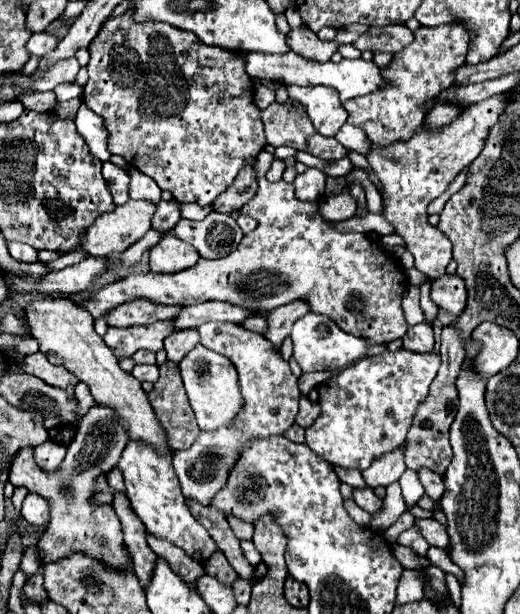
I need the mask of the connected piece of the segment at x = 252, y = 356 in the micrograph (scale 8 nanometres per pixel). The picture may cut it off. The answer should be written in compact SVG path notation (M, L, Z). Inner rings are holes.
M207 322L197 330L205 348L227 356L235 364L239 372L239 384L243 388L241 394L245 398L245 408L239 412L235 426L219 428L215 432L201 432L191 448L177 450L173 456L173 468L181 482L183 496L193 498L201 504L209 504L209 500L225 486L227 472L239 458L241 448L251 438L283 434L295 422L301 392L297 386L297 376L289 368L289 362L283 360L279 348L275 348L263 334L251 332L235 322Z

